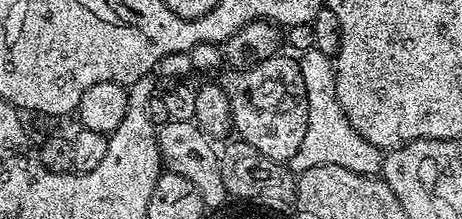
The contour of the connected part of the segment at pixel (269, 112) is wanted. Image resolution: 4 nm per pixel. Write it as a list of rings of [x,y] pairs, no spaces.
[[[279,53],[257,60],[241,81],[241,89],[233,94],[231,106],[233,128],[236,133],[238,131],[237,136],[271,161],[288,163],[301,149],[305,138],[306,123],[309,122],[309,101],[306,99],[299,60],[284,55]]]

